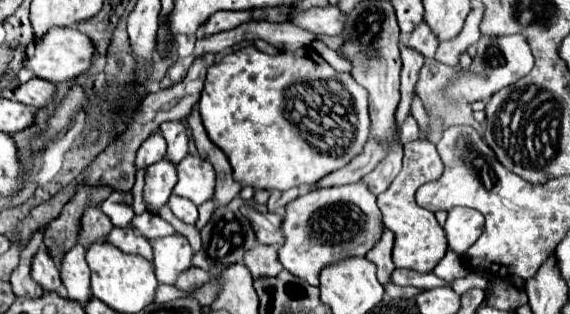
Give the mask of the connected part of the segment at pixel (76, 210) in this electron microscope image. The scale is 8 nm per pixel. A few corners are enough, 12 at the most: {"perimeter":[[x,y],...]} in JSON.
{"perimeter":[[103,186],[79,190],[45,230],[45,248],[61,264],[77,244],[87,206],[111,192]]}

